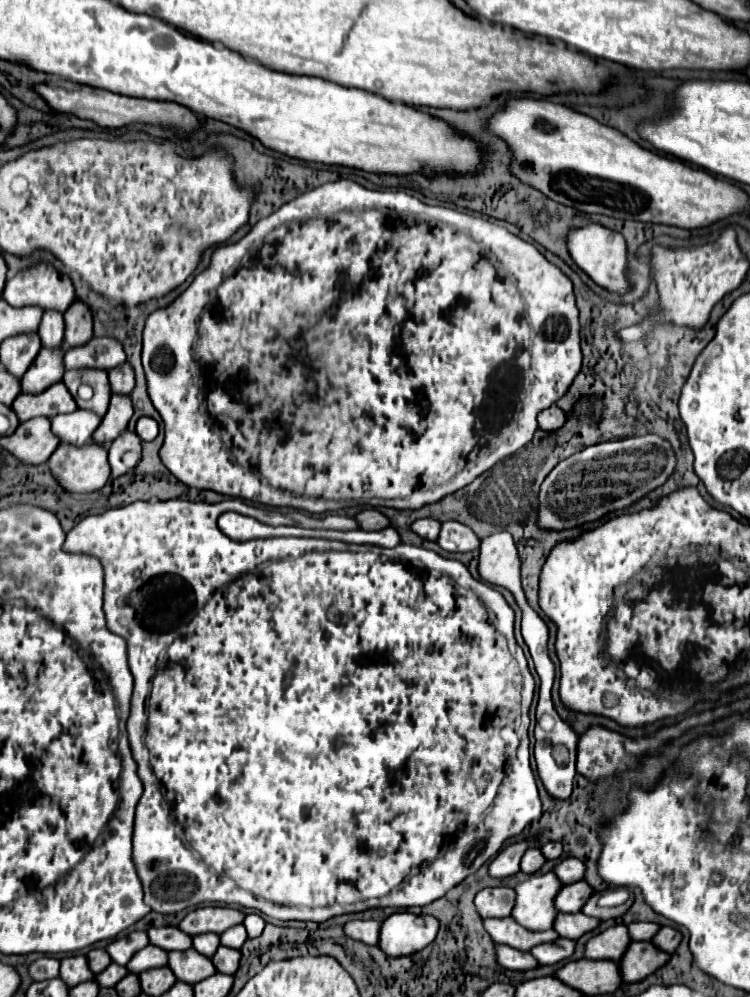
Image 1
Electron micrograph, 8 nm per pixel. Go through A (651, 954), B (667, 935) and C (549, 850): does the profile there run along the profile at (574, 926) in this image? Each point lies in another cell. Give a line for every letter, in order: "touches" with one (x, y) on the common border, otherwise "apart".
A: apart
B: apart
C: apart

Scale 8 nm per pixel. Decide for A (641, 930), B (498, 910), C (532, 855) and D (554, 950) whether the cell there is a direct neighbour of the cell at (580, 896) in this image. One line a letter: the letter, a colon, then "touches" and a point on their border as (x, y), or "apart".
A: apart
B: apart
C: apart
D: apart

